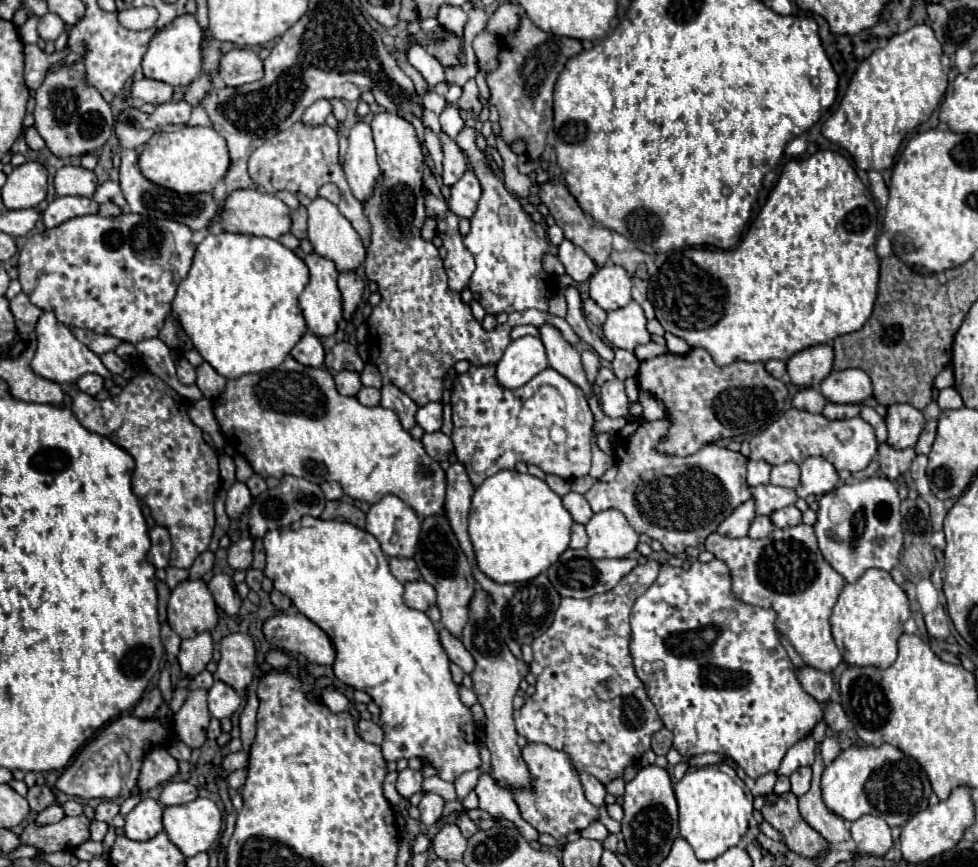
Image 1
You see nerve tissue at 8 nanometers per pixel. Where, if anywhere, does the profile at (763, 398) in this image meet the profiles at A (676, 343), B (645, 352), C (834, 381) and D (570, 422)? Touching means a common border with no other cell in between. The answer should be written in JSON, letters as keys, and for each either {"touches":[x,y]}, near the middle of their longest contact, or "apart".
{"A":{"touches":[679,353]},"B":{"touches":[654,356]},"C":"apart","D":"apart"}

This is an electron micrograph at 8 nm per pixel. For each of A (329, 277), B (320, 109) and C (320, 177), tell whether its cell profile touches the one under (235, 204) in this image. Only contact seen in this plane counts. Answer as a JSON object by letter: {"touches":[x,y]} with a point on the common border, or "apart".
{"A":"apart","B":"apart","C":{"touches":[266,191]}}

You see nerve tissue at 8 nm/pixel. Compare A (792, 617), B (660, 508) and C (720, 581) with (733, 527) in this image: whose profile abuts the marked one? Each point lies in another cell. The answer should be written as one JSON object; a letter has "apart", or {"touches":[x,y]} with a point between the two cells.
{"A":{"touches":[730,536]},"B":{"touches":[730,512]},"C":"apart"}

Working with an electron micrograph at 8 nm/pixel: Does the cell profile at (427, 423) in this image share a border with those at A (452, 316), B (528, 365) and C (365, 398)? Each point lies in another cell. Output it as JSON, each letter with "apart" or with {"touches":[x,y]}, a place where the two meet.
{"A":{"touches":[428,402]},"B":"apart","C":"apart"}

